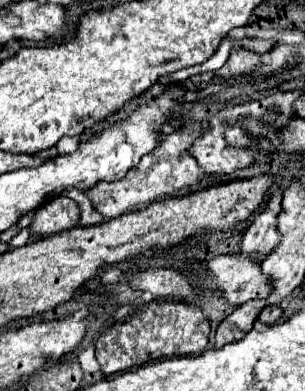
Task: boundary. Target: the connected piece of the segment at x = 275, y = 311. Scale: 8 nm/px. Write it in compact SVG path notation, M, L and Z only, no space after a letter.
M265 306L259 314L259 322L265 326L271 326L277 322L277 318L281 316L281 308L279 306Z

